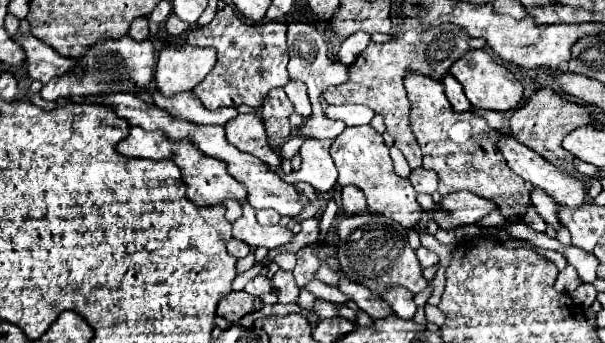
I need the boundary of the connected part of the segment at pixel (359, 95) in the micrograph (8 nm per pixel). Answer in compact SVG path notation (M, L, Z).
M406 18L406 24L398 36L394 36L386 44L370 44L350 66L350 78L344 84L326 88L322 98L328 104L366 104L376 114L382 114L386 130L394 138L394 146L406 156L410 168L418 168L422 166L422 154L418 142L414 140L414 134L410 132L411 106L404 90L404 72L414 70L440 80L450 70L450 66L460 56L464 56L464 52L484 46L486 40L466 36L462 28L454 28L454 24L440 24L424 30L418 28L418 20Z

